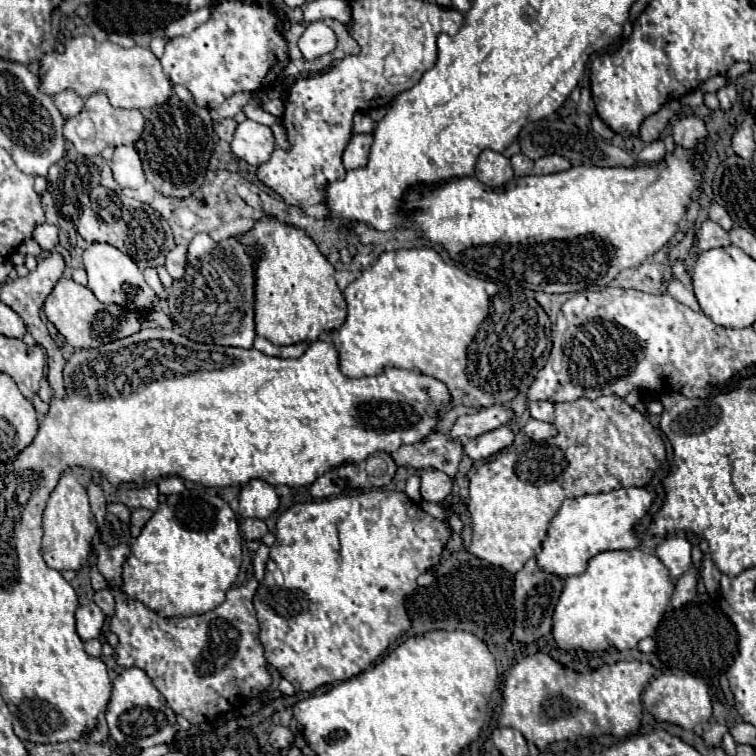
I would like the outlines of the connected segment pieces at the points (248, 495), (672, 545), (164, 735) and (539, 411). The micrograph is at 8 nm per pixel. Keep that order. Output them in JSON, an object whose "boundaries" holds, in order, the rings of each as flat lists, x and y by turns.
{"boundaries":[[[249,480,239,494,239,514,243,518,267,518,279,506,277,492,265,480]],[[683,536,663,540,657,546,655,554,665,564,673,580,677,580,681,574,685,574,691,568,691,544]],[[125,668,113,682,113,692,107,704,107,726,115,742,133,744,139,748,151,748,171,742,175,736,175,714,167,714,167,702,163,694,153,686,151,678,141,668]],[[531,402,529,404,529,412,535,420,543,420,543,422,553,422,555,418,555,404,553,402]]]}

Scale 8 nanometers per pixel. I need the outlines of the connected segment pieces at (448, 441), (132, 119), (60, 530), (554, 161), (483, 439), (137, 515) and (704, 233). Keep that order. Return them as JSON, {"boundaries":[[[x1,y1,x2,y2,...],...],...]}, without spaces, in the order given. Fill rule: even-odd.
{"boundaries":[[[435,432,423,442,417,442,417,444,411,444,411,446,401,446,391,456,397,462,397,466,437,468,437,470,449,474,453,479,453,511,455,510,459,500,455,475,457,474,457,466,463,458,463,446,459,442,455,442,449,434]],[[91,94,83,106,83,110,69,118,63,134,69,142,73,142,75,150,81,156,97,156,101,154,105,148,115,148,115,146,123,146,129,144,133,146,143,130,143,114,139,110,125,110,125,108,115,108,109,104,105,94]],[[65,472,59,478,57,488,49,496,47,508,43,512,43,530,45,530,45,534,43,534,41,552,43,552,43,560,47,562,49,568,55,568,59,572,61,570,79,572,87,564,87,560,93,552,91,540,97,534,97,522,89,508,87,490,75,480,75,476,71,472]],[[551,154,551,156,545,156,545,158,535,160,533,174,553,174,553,172,569,170,569,168,571,168,571,164,569,164,567,158,561,158,557,154]],[[499,426,491,432,485,432,473,440,469,440,465,444,465,454,473,460,483,460,503,448,509,448,513,444,513,438,515,438,515,434,509,426]],[[145,508,133,510,133,514,131,514,131,534,133,534,133,538,137,538,137,534,143,530,145,522,147,522,151,516,153,516,151,510,145,510]],[[705,220,699,226,697,232,697,248,699,250,711,250,711,248,719,248,719,246,729,246,729,234,715,224,713,220]]]}

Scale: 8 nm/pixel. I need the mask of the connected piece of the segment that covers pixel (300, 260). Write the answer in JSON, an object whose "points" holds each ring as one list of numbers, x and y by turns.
{"points":[[269,216,261,218,237,240,245,242,245,246,261,246,255,286,255,332,259,336,277,346,315,342,323,332,329,334,345,322,347,304,333,278,335,268,303,228]]}

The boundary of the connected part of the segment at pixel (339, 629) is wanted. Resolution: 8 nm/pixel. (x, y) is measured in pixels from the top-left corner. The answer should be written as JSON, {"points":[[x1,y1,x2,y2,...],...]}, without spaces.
{"points":[[367,490,357,496,337,496,333,500,321,500,321,502,305,502,291,506,279,520,275,530,275,544,271,546,269,560,265,566,265,576,257,588,257,596,253,596,255,616,259,622,259,640,265,648,265,660,279,670,279,674,289,680,297,690,313,690,321,684,341,682,347,680,359,672,363,672,369,664,375,662,377,656,381,656,391,642,395,642,405,630,411,628,409,616,405,612,405,596,413,594,417,590,417,576,427,572,431,566,439,562,441,550,445,548,449,540,449,526,445,522,435,520,425,510,421,510,419,504,407,498,405,492,391,492,391,490]]}

